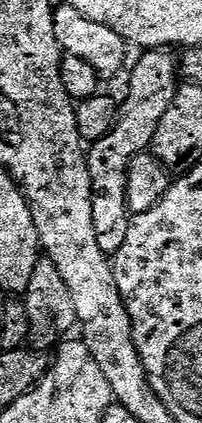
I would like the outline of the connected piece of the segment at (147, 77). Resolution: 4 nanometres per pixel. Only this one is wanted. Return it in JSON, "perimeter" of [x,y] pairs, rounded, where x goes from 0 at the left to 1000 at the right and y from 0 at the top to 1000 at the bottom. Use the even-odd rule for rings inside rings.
{"perimeter":[[[713,118],[708,130],[668,149],[649,168],[649,189],[629,196],[629,227],[589,243],[589,279],[574,281],[559,305],[520,324],[500,324],[475,338],[426,350],[431,397],[441,400],[441,428],[450,430],[450,475],[460,485],[460,551],[480,560],[480,579],[535,608],[559,608],[579,589],[599,589],[619,570],[619,551],[639,551],[649,508],[629,494],[629,411],[658,371],[713,364],[743,350],[757,324],[777,314],[777,296],[797,277],[817,277],[817,258],[856,239],[866,217],[896,196],[896,158],[842,118],[777,121]]]}

